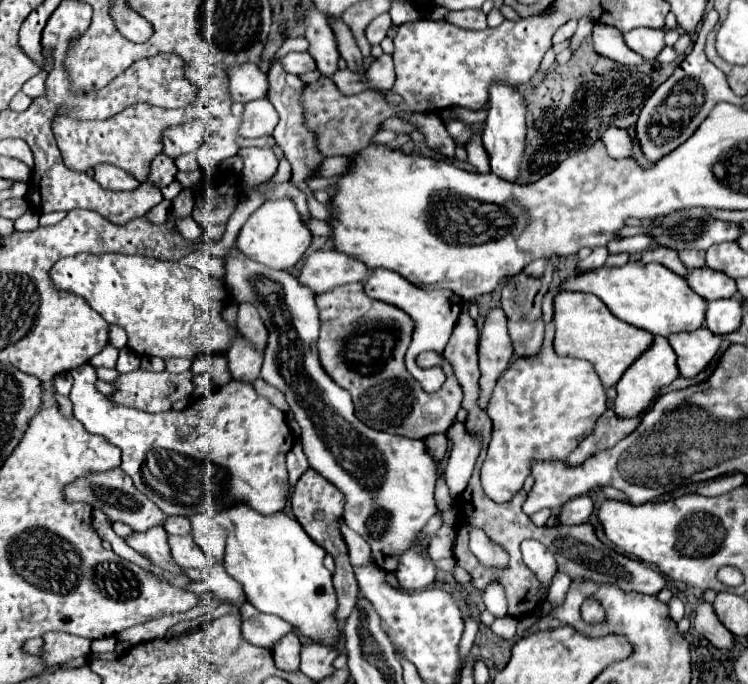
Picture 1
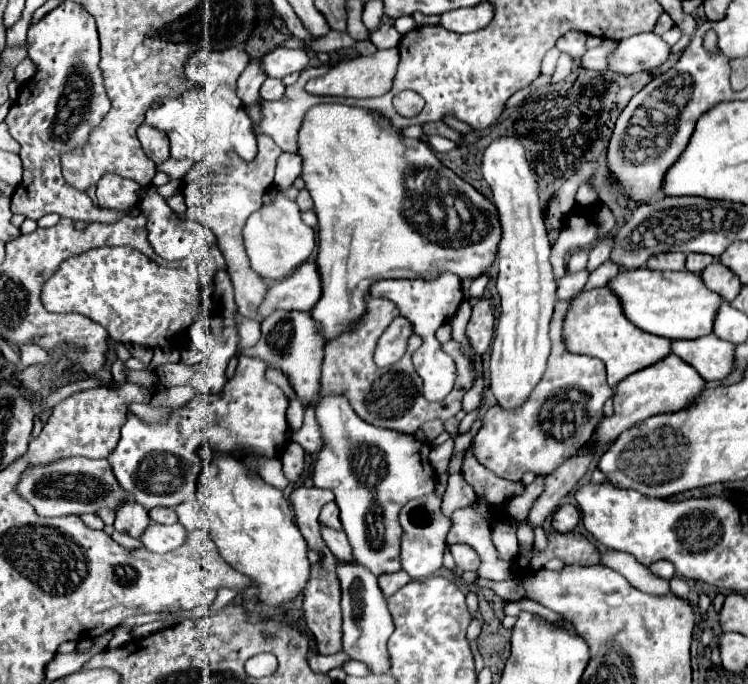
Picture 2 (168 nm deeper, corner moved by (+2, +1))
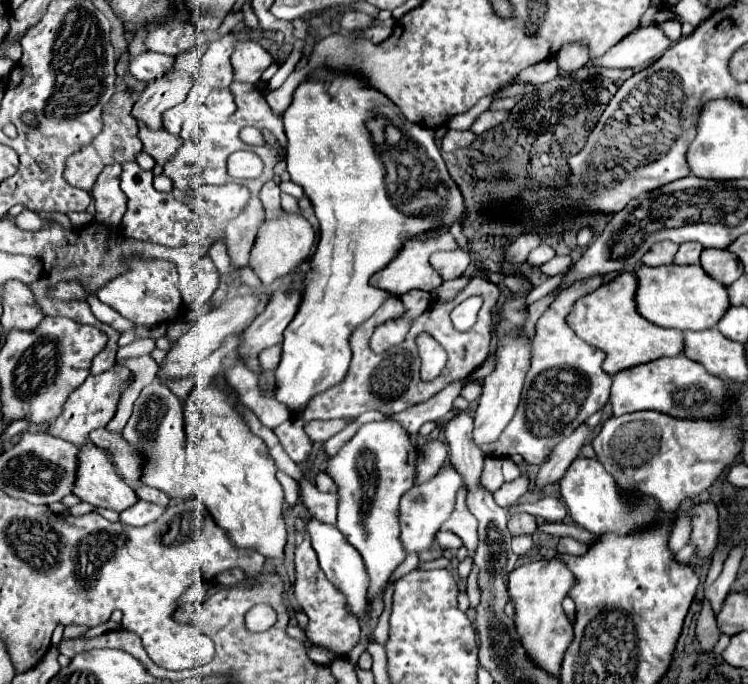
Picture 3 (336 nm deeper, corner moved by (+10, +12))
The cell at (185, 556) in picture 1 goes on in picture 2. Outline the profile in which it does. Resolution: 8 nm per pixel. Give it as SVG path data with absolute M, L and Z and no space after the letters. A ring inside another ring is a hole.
M151 523L147 527L147 531L143 531L141 535L141 543L155 553L169 553L177 547L181 547L181 543L185 543L187 531L181 523L173 523L173 525L157 525Z

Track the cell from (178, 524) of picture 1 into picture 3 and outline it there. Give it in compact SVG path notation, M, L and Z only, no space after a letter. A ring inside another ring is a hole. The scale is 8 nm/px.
M139 486L135 492L145 502L153 502L153 504L161 504L161 506L169 504L169 498L161 490L155 490L155 488L149 488L149 486Z

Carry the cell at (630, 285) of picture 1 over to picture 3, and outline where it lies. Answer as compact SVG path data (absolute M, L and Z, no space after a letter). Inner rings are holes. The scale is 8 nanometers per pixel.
M641 264L635 270L637 276L637 292L635 292L635 302L637 302L637 312L661 326L661 328L673 328L673 330L707 330L713 328L725 310L729 308L729 298L727 298L727 288L713 280L711 276L705 274L705 270L699 264L665 264L665 266L645 266Z

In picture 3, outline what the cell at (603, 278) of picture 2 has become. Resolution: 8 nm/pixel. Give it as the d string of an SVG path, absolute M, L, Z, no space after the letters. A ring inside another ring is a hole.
M591 276L585 278L581 282L573 282L569 284L567 290L563 290L559 294L559 298L551 304L551 308L537 320L535 324L535 338L533 338L533 362L531 368L527 372L525 378L525 390L523 390L523 398L519 402L519 408L513 416L513 420L507 424L507 428L501 432L501 436L497 438L497 442L491 444L483 444L481 450L485 456L493 454L499 458L509 458L509 456L523 456L523 460L527 464L543 464L549 456L549 452L567 436L571 436L575 432L575 428L579 424L583 424L593 412L597 412L599 408L603 408L609 400L609 390L611 390L611 376L607 372L601 370L601 362L605 360L605 354L599 348L593 348L589 344L585 344L581 338L575 336L575 332L567 326L565 316L569 314L573 302L585 294L589 294L591 290L599 288L603 284L603 276Z

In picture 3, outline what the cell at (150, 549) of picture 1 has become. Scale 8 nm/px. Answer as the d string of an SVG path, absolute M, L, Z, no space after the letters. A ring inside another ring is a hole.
M85 444L81 448L81 468L77 474L73 494L77 494L83 502L115 512L123 512L137 502L135 490L117 476L113 464L109 464L109 456L97 452L93 444Z

